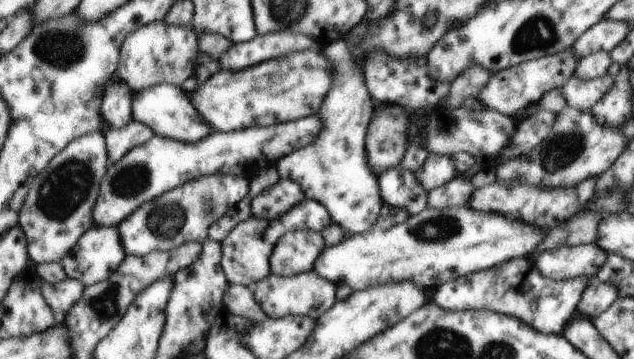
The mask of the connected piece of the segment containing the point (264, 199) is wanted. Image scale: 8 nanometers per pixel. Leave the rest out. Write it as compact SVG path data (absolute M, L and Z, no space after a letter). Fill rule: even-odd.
M279 179L248 202L252 207L253 218L273 220L305 198L301 187L296 182Z

